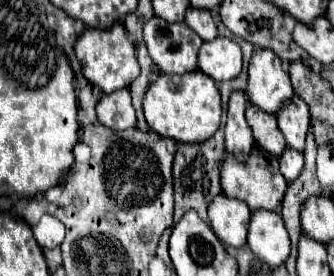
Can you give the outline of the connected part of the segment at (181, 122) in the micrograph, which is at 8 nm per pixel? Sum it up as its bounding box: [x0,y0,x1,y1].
[143,69,221,143]

